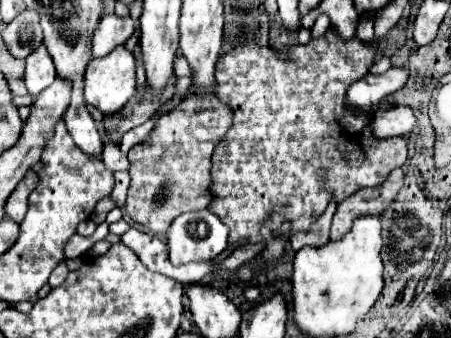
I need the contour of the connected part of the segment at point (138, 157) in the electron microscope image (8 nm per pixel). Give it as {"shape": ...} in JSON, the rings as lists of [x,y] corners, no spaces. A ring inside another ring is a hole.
{"shape":[[[186,96],[176,110],[160,116],[144,142],[128,152],[130,188],[124,208],[134,222],[156,236],[168,230],[172,218],[202,210],[212,200],[208,194],[212,154],[228,132],[232,114],[216,96],[204,98],[206,102],[198,100],[200,98]]]}

